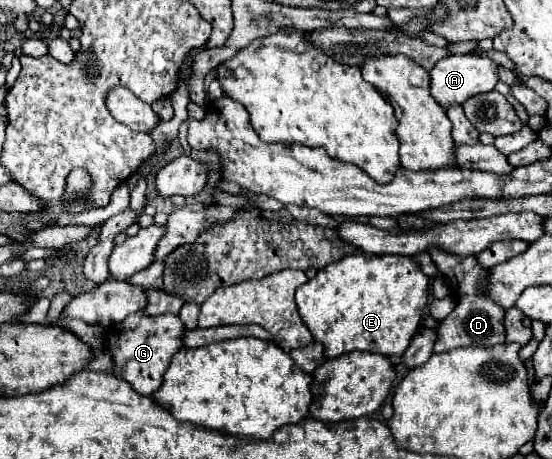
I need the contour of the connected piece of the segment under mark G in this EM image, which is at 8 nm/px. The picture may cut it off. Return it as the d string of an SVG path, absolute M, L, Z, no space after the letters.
M173 313L167 315L127 315L123 321L113 327L113 335L109 335L109 351L113 355L113 375L131 383L131 387L141 395L153 395L161 387L161 379L169 367L171 357L181 349L179 335L183 335L185 327L181 319Z

